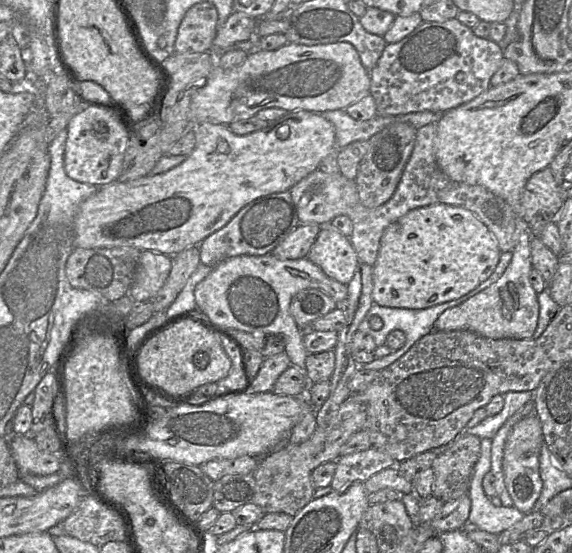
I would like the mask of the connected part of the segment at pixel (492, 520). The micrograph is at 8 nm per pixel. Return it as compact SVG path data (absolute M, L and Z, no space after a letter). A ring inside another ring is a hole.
M481 438L480 443L480 457L473 468L468 490L471 500L468 525L498 535L521 521L525 514L515 506L494 506L485 494L482 482L491 469L491 439Z

